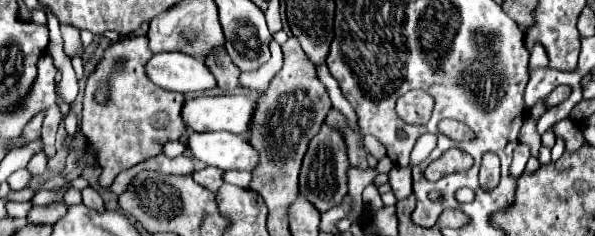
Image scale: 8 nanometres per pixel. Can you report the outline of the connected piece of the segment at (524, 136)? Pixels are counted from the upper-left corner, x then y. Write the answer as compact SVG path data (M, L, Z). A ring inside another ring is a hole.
M527 115L525 118L523 127L519 133L519 141L529 145L533 157L539 157L541 136L537 132L537 123L533 121L530 115Z

